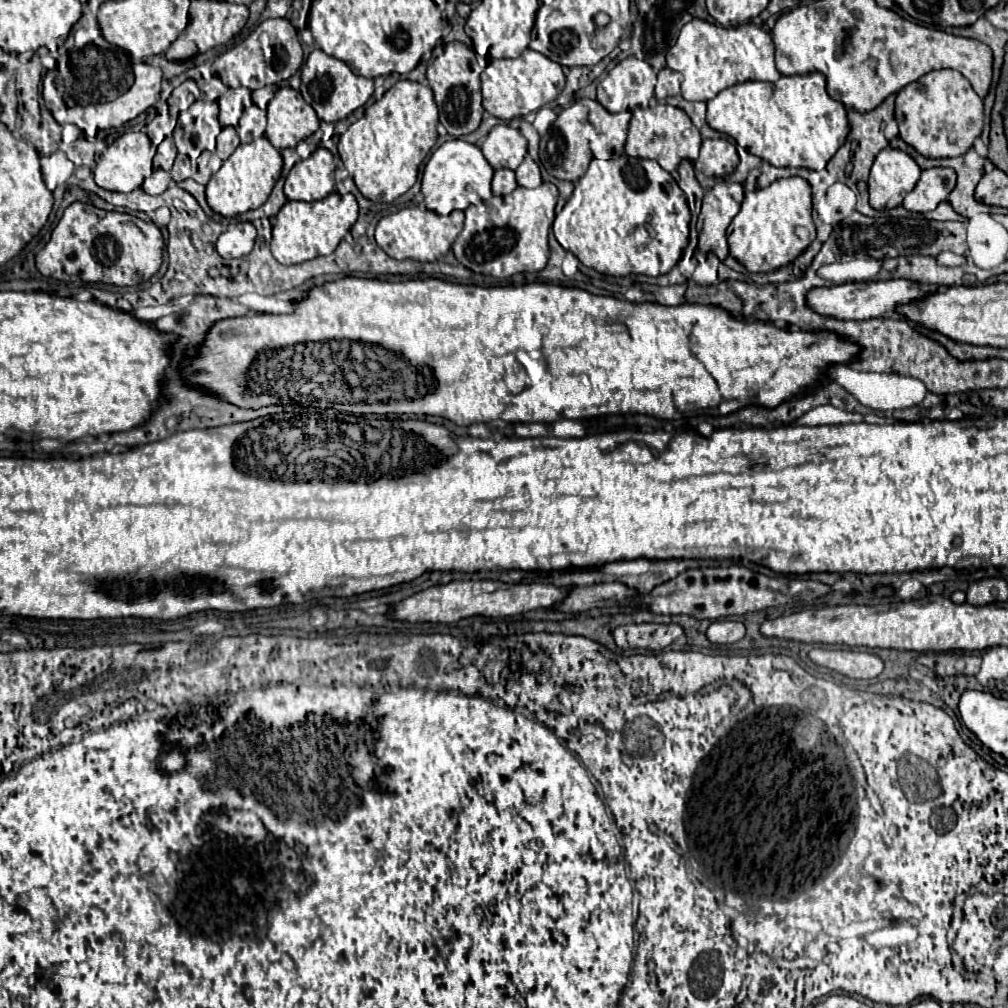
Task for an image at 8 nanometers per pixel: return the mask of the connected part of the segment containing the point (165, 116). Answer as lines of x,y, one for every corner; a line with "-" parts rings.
157,108
157,113
154,119
147,123
139,132
144,132
144,134
150,138
152,146
154,146
157,151
158,145
166,137
173,134
176,123
177,120
173,119
169,114
169,108

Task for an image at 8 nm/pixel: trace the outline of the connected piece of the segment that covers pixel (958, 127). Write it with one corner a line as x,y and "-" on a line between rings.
934,70
934,72
924,74
916,82
910,82
908,86
904,86
896,94
894,116
898,120
900,138
926,158
954,158
954,156
966,154
984,128
982,98
972,90
970,82
958,70

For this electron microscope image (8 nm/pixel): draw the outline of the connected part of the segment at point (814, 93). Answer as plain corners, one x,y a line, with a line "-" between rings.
820,72
782,76
778,82
734,84
708,100
706,122
775,167
824,170
848,136
846,108
828,96
826,78

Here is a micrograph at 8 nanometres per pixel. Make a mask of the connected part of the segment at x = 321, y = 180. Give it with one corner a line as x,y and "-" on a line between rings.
316,148
310,158
300,160
290,170
284,194
288,200
314,202
322,200
334,190
334,158
326,148

